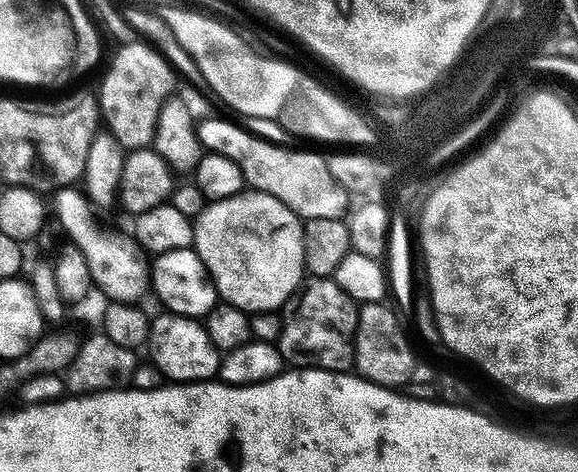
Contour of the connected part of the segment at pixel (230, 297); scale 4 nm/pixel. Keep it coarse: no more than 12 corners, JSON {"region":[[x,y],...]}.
{"region":[[246,189],[206,202],[192,250],[220,302],[280,312],[303,220]]}

